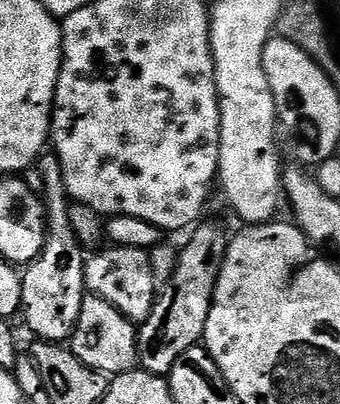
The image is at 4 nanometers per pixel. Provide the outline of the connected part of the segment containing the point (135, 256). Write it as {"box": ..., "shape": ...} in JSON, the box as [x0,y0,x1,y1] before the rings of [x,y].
{"box":[85,245,158,323],"shape":[[[125,245],[107,248],[101,248],[96,251],[101,253],[96,253],[93,257],[91,254],[85,260],[85,290],[91,296],[106,299],[106,303],[118,307],[118,311],[122,311],[122,315],[126,315],[126,319],[130,319],[133,323],[150,319],[150,311],[156,302],[158,286],[154,279],[154,271],[150,267],[149,250],[135,249]]]}

